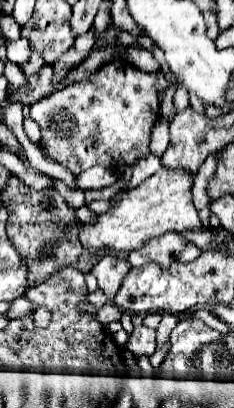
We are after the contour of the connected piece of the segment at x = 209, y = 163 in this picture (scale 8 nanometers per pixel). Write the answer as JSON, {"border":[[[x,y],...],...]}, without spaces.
{"border":[[[218,154],[208,156],[208,160],[200,166],[200,172],[194,176],[194,182],[192,182],[192,202],[202,220],[202,228],[206,228],[206,230],[210,230],[210,212],[208,212],[210,200],[206,194],[206,184],[212,178],[212,172],[216,170],[216,156]]]}

